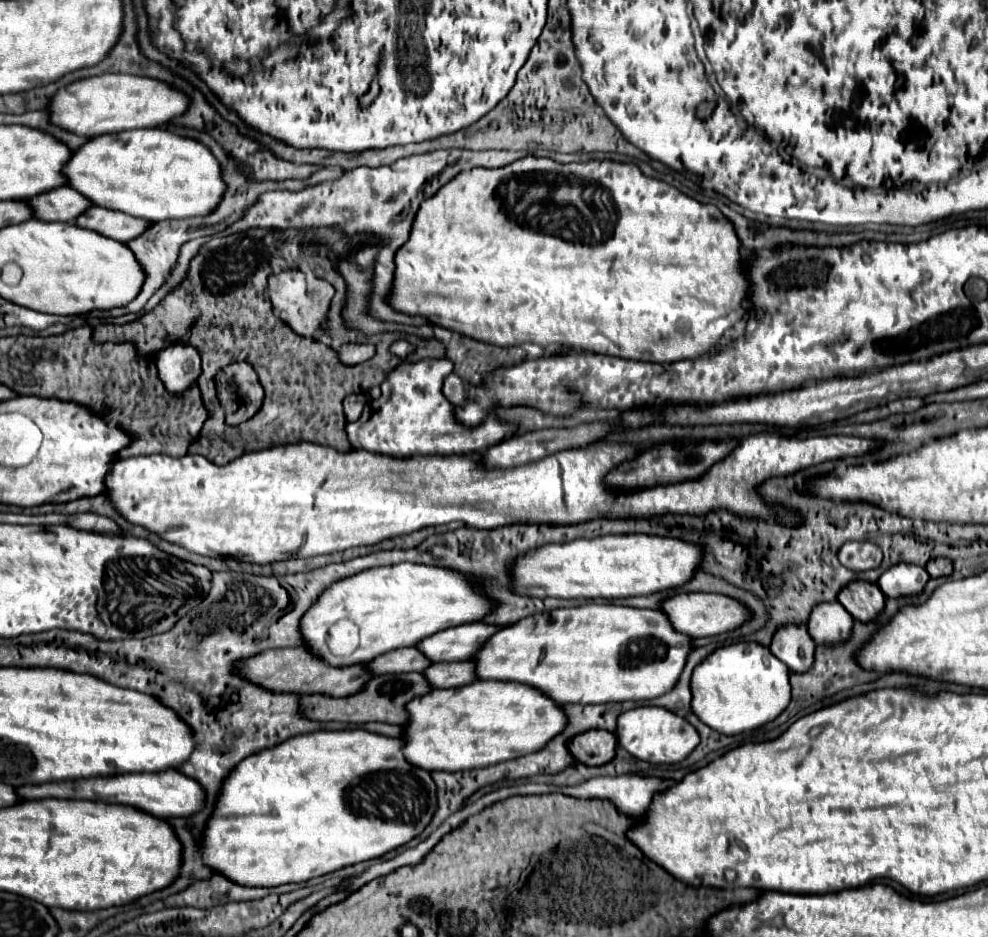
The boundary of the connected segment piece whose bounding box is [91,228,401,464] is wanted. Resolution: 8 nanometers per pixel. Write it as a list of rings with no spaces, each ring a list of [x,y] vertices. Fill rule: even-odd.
[[[251,228],[247,232],[237,232],[231,236],[213,236],[199,254],[191,260],[191,270],[189,270],[189,280],[185,280],[179,288],[175,288],[167,298],[159,302],[159,306],[145,316],[127,322],[123,326],[117,324],[99,324],[93,328],[93,342],[131,342],[137,350],[139,356],[147,356],[149,352],[159,352],[161,348],[169,344],[193,344],[205,362],[205,376],[201,376],[201,396],[205,406],[209,408],[209,418],[203,424],[199,438],[189,446],[189,454],[203,454],[215,464],[227,464],[229,460],[237,458],[241,452],[249,450],[259,450],[259,448],[269,448],[273,444],[293,444],[293,442],[317,442],[323,446],[333,446],[335,450],[351,450],[345,434],[345,414],[343,414],[343,398],[353,392],[367,392],[373,386],[379,386],[385,380],[385,374],[393,370],[399,364],[399,358],[391,354],[391,344],[401,338],[401,336],[363,336],[353,330],[345,330],[339,322],[333,322],[325,330],[325,338],[305,338],[295,334],[285,322],[281,322],[273,312],[269,302],[263,296],[267,276],[271,272],[281,272],[289,268],[299,268],[301,262],[305,262],[317,276],[329,276],[329,282],[333,284],[335,292],[345,292],[345,282],[335,270],[335,258],[339,258],[343,252],[351,250],[351,246],[357,246],[365,240],[367,236],[357,234],[355,238],[347,238],[341,230],[331,228],[331,230],[267,230],[267,228]],[[329,340],[341,340],[341,342],[355,342],[355,344],[373,344],[377,348],[375,356],[369,358],[367,362],[347,366],[339,360],[339,354],[333,350]],[[235,360],[245,360],[249,362],[257,376],[259,382],[265,390],[265,402],[261,410],[247,422],[239,426],[227,426],[217,402],[217,384],[215,378],[221,368],[233,364]]]

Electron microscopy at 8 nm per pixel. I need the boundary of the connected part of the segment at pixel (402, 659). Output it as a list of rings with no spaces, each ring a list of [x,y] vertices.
[[[397,648],[391,652],[385,652],[371,660],[369,670],[373,674],[399,674],[399,672],[423,672],[429,666],[429,660],[425,660],[423,654],[417,654],[417,648]]]

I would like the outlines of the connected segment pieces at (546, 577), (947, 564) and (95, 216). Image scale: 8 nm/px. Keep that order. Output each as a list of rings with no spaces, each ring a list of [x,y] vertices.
[[[607,534],[567,544],[547,544],[517,558],[513,586],[537,598],[629,598],[685,586],[705,558],[705,546],[651,534]]]
[[[935,558],[935,560],[931,560],[925,568],[927,568],[927,572],[929,572],[929,576],[931,576],[931,578],[951,576],[951,572],[953,572],[951,560],[947,560],[947,558]]]
[[[91,206],[77,220],[77,226],[95,230],[107,238],[129,242],[143,234],[153,222],[145,222],[145,218],[129,218],[127,214],[117,214],[117,210],[101,210],[101,206]]]

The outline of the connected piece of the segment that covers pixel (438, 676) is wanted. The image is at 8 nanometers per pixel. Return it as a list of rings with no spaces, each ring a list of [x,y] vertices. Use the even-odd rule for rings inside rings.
[[[437,662],[425,670],[425,676],[433,688],[459,688],[475,682],[473,666],[463,662]]]

